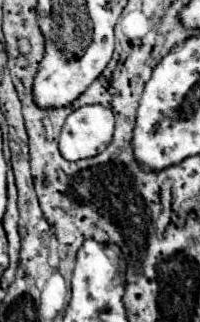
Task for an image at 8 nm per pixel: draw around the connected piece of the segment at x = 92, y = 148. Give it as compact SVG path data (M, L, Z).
M92 104L74 110L60 134L60 154L66 160L82 160L106 150L114 132L112 110Z

